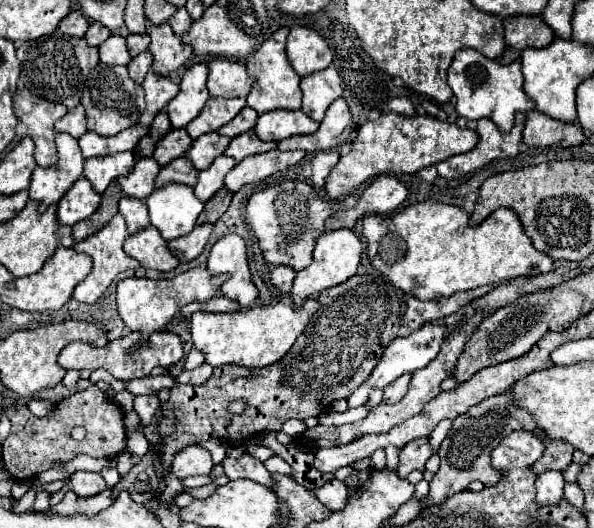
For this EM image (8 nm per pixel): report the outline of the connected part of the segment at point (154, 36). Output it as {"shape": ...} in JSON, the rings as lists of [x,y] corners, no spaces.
{"shape":[[[146,23],[146,33],[150,35],[150,45],[148,51],[154,55],[152,69],[158,75],[172,75],[178,71],[190,57],[192,57],[192,47],[184,45],[178,35],[174,35],[172,27],[168,23],[154,25]]]}

